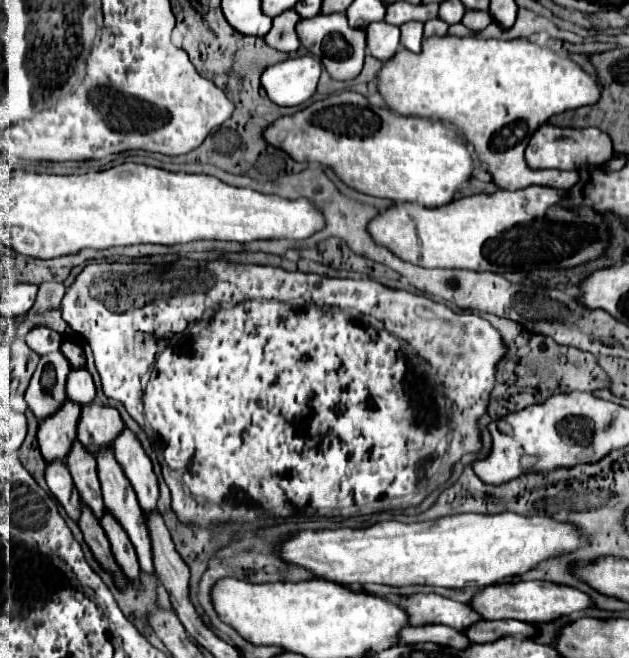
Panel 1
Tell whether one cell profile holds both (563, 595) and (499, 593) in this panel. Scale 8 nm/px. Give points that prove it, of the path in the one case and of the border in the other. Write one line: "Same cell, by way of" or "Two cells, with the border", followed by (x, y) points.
Same cell, by way of (531, 591)

